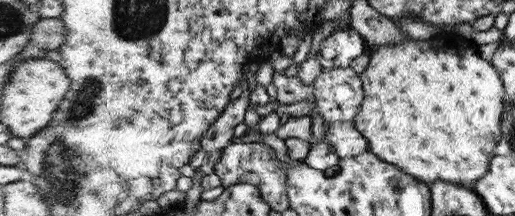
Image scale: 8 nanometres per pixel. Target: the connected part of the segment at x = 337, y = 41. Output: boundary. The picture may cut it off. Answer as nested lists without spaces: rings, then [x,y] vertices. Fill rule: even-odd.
[[[351,26],[336,30],[321,42],[317,58],[325,68],[350,67],[350,62],[364,52],[364,40]]]

